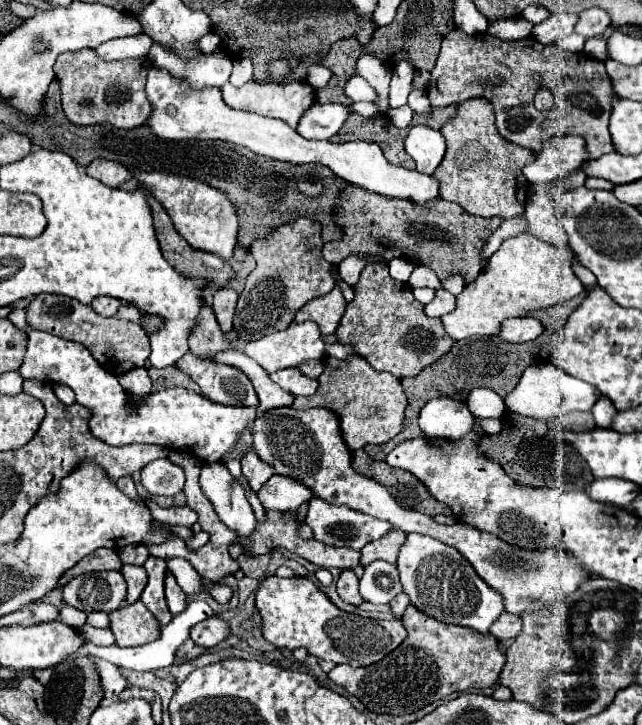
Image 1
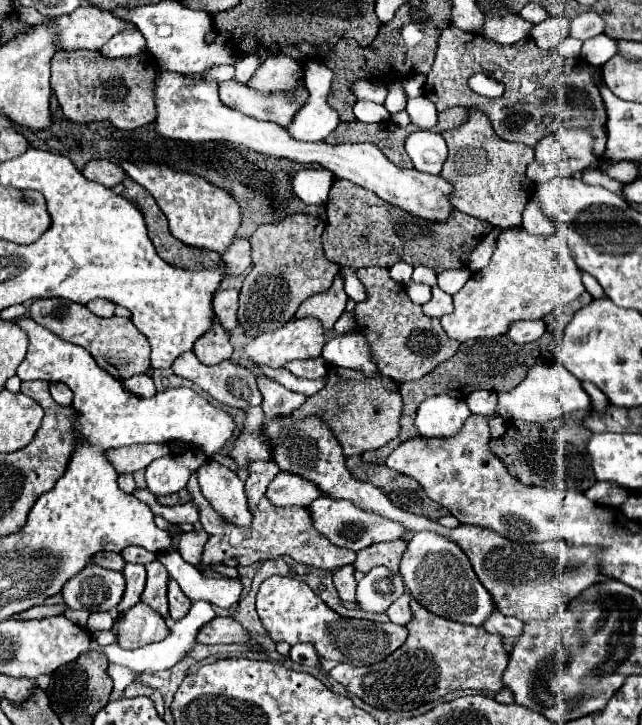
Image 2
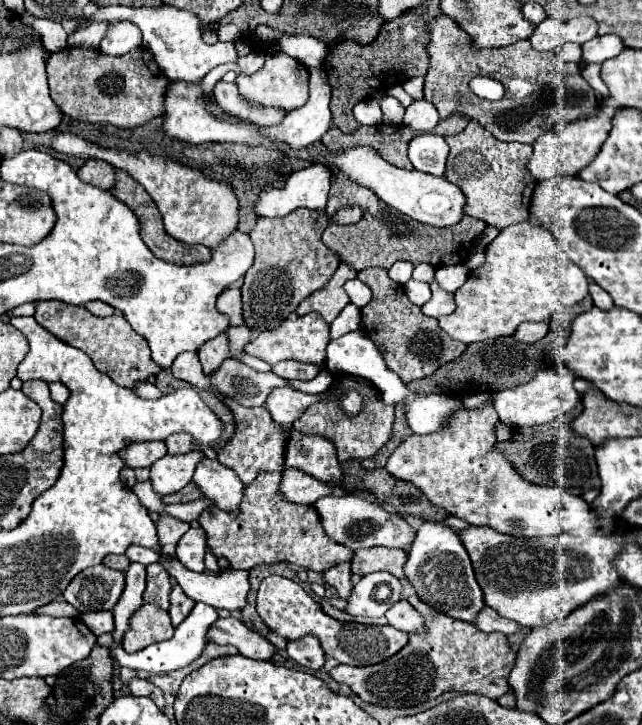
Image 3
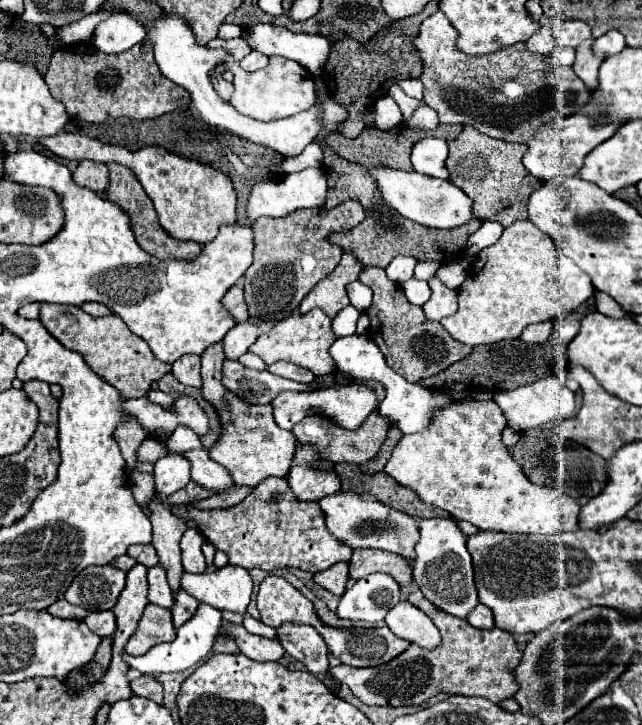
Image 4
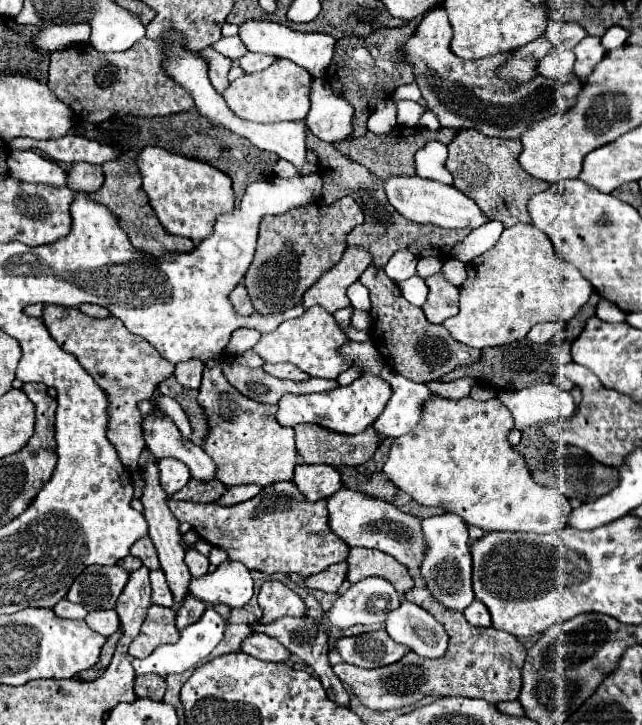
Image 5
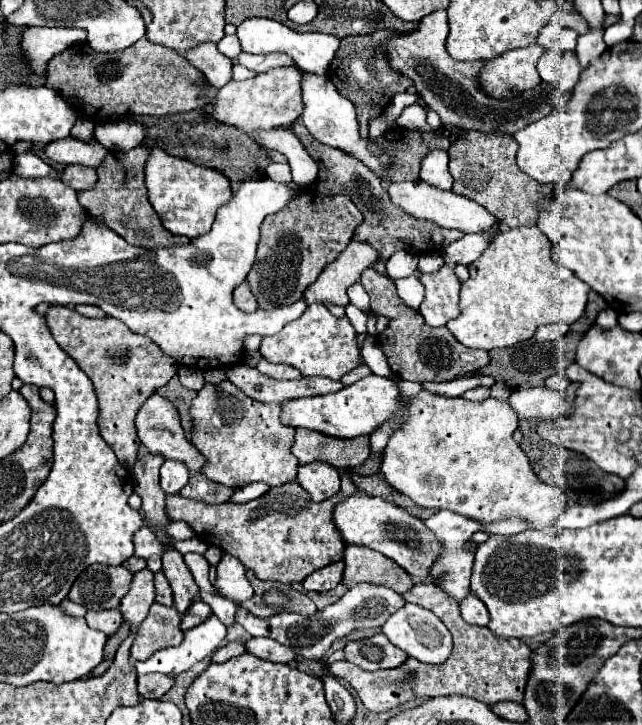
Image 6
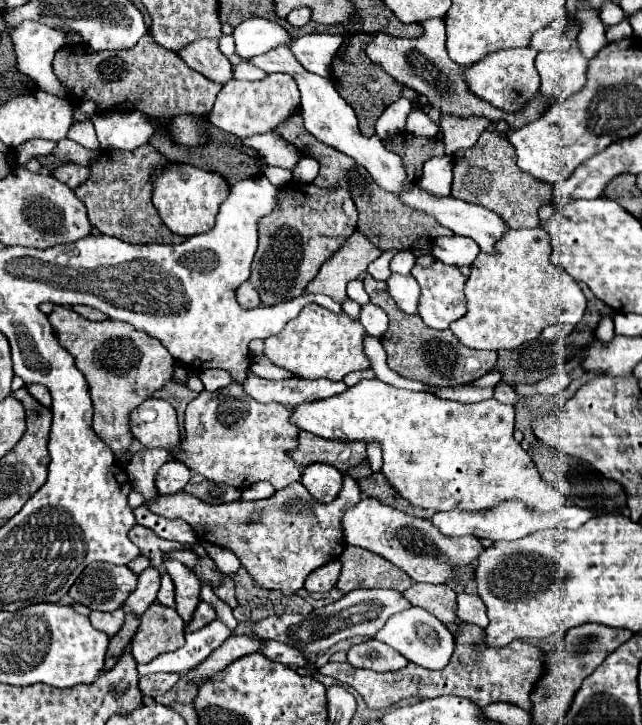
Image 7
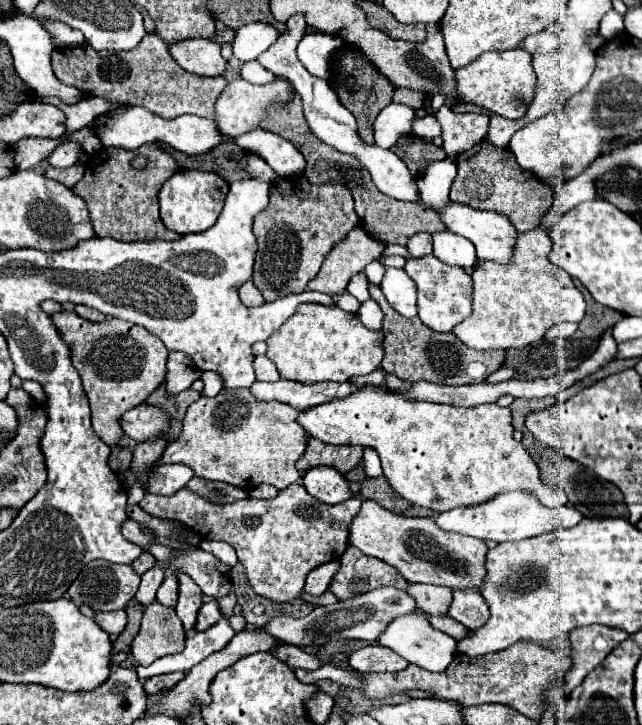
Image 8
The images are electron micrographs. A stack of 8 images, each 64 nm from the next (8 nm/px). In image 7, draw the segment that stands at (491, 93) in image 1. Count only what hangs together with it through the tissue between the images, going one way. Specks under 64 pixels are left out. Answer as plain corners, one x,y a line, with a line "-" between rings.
430,18
428,22
422,22
422,26
424,26
424,32
420,38
394,38
388,34
376,34
366,50
368,50
368,58
372,58
372,62
384,66
384,70
388,70
388,74
392,74
392,78
396,78
404,86
426,96
430,106
438,108
442,114
452,114
452,116
460,116
460,118
484,116
492,124
504,120
512,130
518,130
518,128
538,120
550,106
558,104
558,102
544,102
544,98
540,98
540,92
538,92
538,94
534,94
532,102
526,102
524,110
518,110
512,114
496,110
492,104
484,102
482,98
476,98
476,94
472,94
468,90
468,84
464,82
464,74
466,74
468,66
456,66
456,62
452,62
448,58
448,52
444,46
444,42
446,42
444,20

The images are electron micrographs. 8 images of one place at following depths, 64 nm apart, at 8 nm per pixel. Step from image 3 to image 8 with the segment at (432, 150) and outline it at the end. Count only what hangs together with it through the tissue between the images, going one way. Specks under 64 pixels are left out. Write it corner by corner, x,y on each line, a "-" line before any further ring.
452,158
436,160
426,166
424,176
416,180
420,198
426,208
446,206
450,184
452,184
454,176
456,176
456,162

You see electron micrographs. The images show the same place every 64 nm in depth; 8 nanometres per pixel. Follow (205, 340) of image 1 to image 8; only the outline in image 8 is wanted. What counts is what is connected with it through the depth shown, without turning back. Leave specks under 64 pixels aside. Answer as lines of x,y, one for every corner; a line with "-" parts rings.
248,388
222,390
214,398
208,398
208,396
202,394
200,400
196,400
194,404
188,406
182,436
166,446
160,464
174,464
174,462
186,464
200,478
226,482
226,484
238,486
242,490
252,490
262,482
272,484
278,490
288,488
290,484
294,484
302,478
300,472
296,470
296,460
304,454
306,438
308,438
304,428
296,422
298,414
300,414
300,410
296,410
288,404
282,404
282,402
276,402
276,400
264,404
264,402
256,400
248,392

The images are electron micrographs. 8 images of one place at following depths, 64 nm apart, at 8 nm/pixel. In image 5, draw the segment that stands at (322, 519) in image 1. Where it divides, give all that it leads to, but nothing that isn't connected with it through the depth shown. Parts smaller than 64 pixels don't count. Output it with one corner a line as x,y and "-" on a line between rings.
340,488
340,492
326,498
326,508
330,512
330,520
328,520
330,528
348,546
382,550
394,556
398,562
402,562
408,570
416,570
420,566
422,552
424,552
424,538
422,538
420,520
416,520
412,514
406,514
384,500
360,492
352,492
348,488

